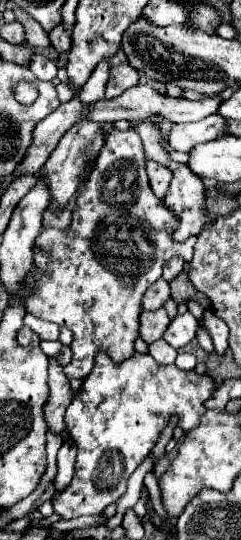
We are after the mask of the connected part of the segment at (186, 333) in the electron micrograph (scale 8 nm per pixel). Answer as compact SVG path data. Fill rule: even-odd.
M187 311L185 315L177 315L177 317L171 321L171 325L167 327L167 331L163 333L163 339L165 339L171 347L179 349L179 347L187 345L187 343L195 337L197 327L199 327L199 323L195 323L195 317Z

